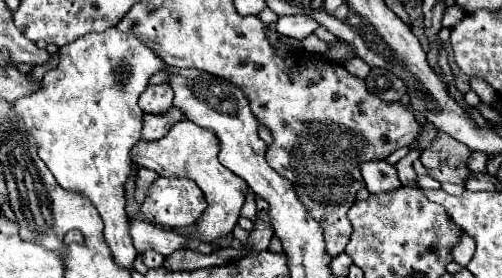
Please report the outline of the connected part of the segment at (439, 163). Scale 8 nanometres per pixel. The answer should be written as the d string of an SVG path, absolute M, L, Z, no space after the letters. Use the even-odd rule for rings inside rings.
M439 131L431 147L421 153L421 163L425 165L429 175L439 183L463 185L471 173L467 167L469 155L471 151L465 145Z

